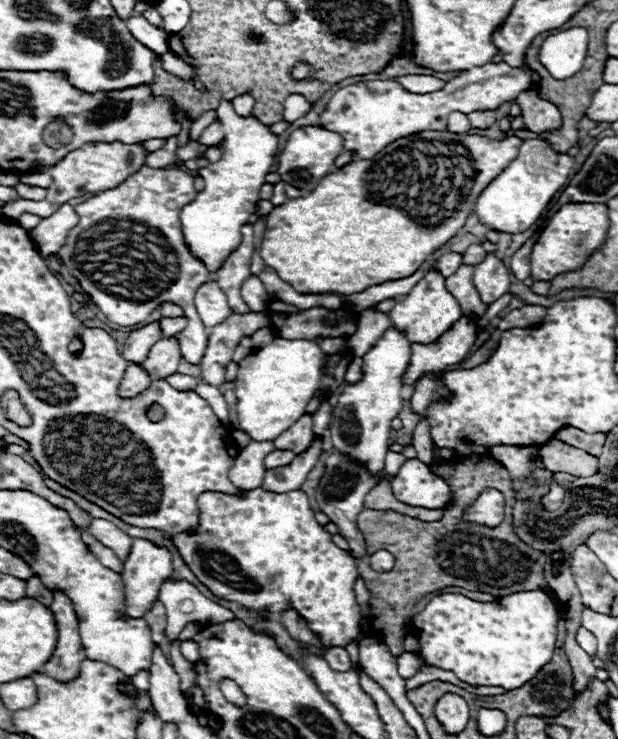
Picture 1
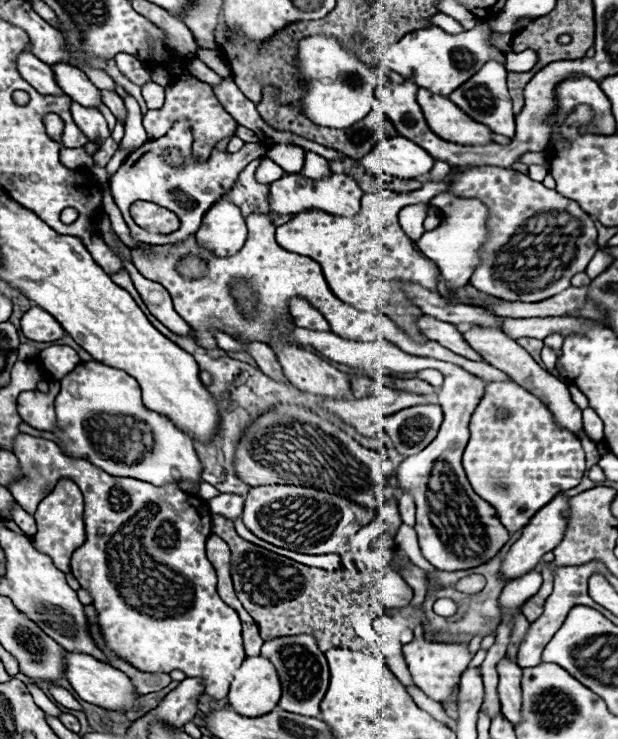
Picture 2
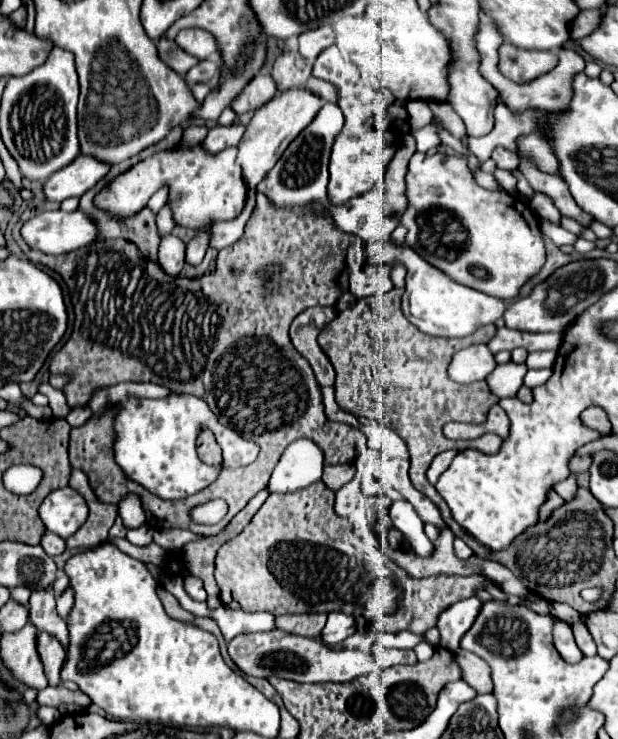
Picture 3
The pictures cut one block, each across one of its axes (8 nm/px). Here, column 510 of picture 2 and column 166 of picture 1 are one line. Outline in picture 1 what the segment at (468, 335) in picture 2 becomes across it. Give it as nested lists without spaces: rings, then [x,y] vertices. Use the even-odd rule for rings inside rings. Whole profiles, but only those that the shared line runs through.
[[[162,338],[162,340],[158,340],[152,346],[150,354],[144,360],[142,368],[150,374],[152,380],[164,380],[170,374],[178,372],[178,362],[180,362],[182,354],[180,354],[180,346],[178,346],[176,338]],[[150,354],[152,354],[152,360],[150,360]]]

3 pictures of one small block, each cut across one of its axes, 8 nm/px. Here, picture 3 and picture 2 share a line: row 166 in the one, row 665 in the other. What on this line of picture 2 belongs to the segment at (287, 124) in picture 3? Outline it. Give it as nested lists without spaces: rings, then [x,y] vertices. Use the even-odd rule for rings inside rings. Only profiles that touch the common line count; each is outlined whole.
[[[248,656],[236,670],[228,704],[242,716],[262,716],[280,700],[280,682],[270,660]]]

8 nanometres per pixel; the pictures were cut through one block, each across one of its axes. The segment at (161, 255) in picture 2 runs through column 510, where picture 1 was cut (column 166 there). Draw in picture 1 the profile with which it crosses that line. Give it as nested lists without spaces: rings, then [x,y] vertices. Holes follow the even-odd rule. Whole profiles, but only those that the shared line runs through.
[[[172,374],[166,378],[166,382],[172,384],[172,388],[176,388],[180,392],[196,390],[196,386],[198,386],[198,380],[194,376],[186,376],[186,374]]]

